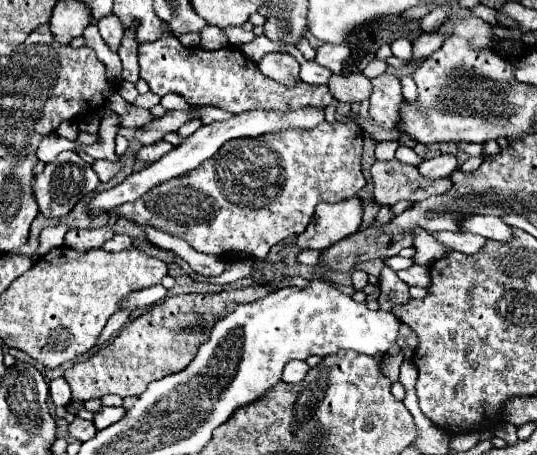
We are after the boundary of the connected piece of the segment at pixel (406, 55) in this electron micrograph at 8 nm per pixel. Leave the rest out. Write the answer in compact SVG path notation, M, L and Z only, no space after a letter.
M399 38L391 44L391 50L393 50L393 56L403 60L403 62L411 62L413 58L413 48L411 48L411 42L405 40L405 38Z

